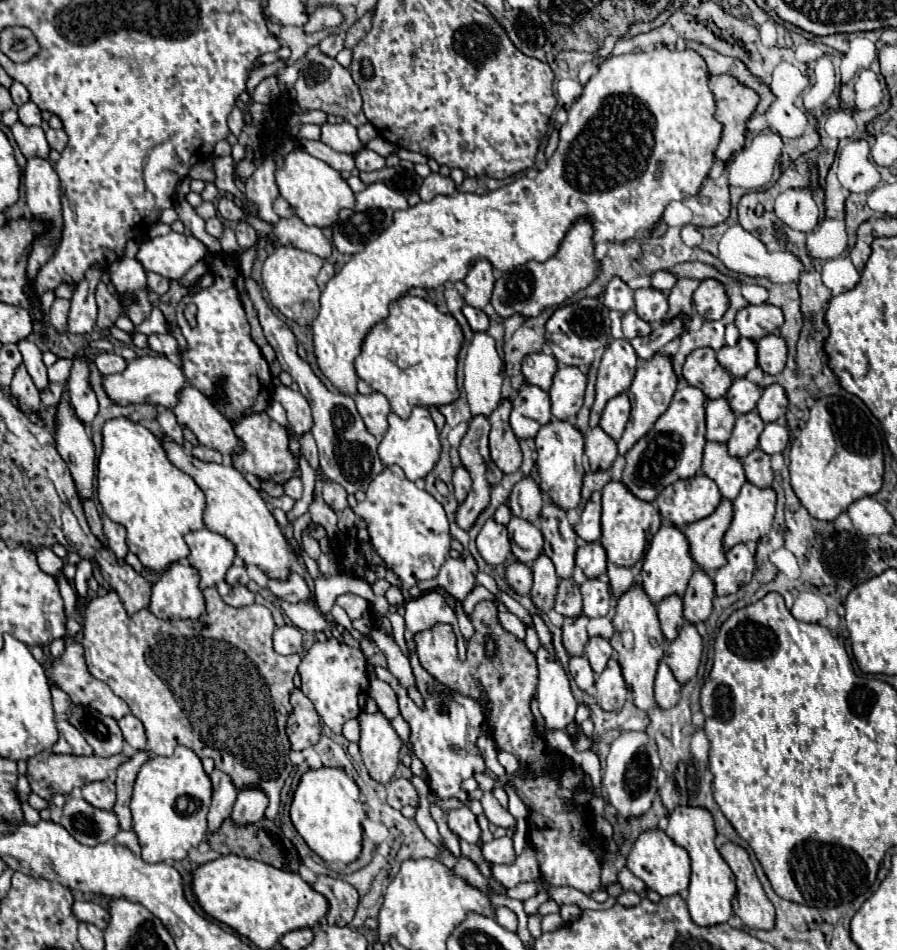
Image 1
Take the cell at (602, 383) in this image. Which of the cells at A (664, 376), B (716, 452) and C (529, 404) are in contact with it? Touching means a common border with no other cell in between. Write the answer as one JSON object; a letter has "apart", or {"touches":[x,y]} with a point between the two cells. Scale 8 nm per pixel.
{"A":{"touches":[632,378]},"B":"apart","C":"apart"}

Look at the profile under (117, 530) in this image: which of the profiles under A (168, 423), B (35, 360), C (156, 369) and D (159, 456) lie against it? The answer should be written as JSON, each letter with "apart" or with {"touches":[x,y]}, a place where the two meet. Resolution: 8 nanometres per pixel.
{"A":"apart","B":"apart","C":"apart","D":{"touches":[123,526]}}

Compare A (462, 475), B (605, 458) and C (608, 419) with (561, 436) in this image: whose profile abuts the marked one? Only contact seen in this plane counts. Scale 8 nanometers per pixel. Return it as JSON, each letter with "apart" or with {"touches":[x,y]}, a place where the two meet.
{"A":"apart","B":{"touches":[584,451]},"C":"apart"}

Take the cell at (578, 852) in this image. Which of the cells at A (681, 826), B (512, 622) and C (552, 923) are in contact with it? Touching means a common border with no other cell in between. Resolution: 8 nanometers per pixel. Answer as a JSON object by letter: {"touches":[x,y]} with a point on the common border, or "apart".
{"A":"apart","B":{"touches":[507,630]},"C":"apart"}

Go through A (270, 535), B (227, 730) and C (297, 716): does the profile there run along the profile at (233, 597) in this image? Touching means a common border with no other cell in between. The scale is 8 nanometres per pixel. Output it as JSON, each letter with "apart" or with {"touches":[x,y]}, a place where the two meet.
{"A":"apart","B":{"touches":[230,604]},"C":"apart"}

